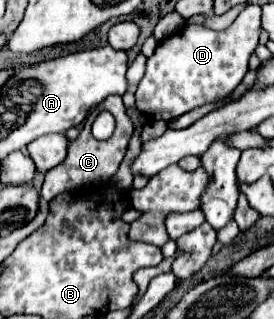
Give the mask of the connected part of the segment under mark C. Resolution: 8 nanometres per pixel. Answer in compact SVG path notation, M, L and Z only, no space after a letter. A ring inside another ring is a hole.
M112 95L108 99L104 99L104 103L100 103L100 107L92 109L88 113L88 119L84 121L82 125L82 131L78 135L78 139L70 141L68 143L68 155L66 159L50 169L46 173L46 181L42 185L42 199L44 201L50 201L54 195L58 193L64 193L64 191L74 191L74 189L86 189L86 187L96 187L96 185L102 185L104 181L108 181L116 171L118 171L118 165L126 153L126 147L130 143L130 137L134 133L134 127L132 127L132 121L130 117L126 115L126 107L122 103L122 97L120 95ZM100 111L110 111L116 119L116 129L114 129L114 135L108 139L108 141L96 141L92 135L90 135L90 127L92 127L92 121L96 119L96 115Z

